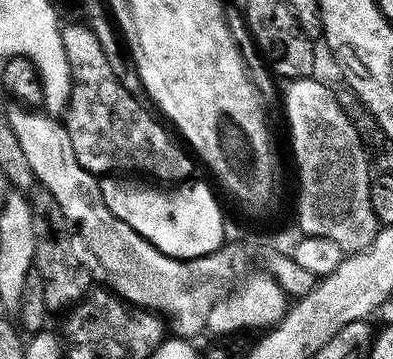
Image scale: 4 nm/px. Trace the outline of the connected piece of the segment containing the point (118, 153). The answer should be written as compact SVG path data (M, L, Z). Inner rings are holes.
M82 21L63 22L61 29L71 77L70 104L64 112L64 126L72 141L72 153L76 153L76 161L80 161L80 165L84 165L84 169L88 169L88 173L95 177L110 177L115 173L122 173L118 171L135 171L138 175L151 175L154 178L151 180L161 181L166 185L178 185L189 180L195 160L188 154L187 148L181 142L174 143L175 136L170 136L149 115L151 112L142 107L140 101L136 101L136 97L132 97L132 93L124 89L124 85L120 85L116 73L112 73L112 65L108 65L108 57L104 57L104 49L100 49L96 33L92 33L92 29Z

